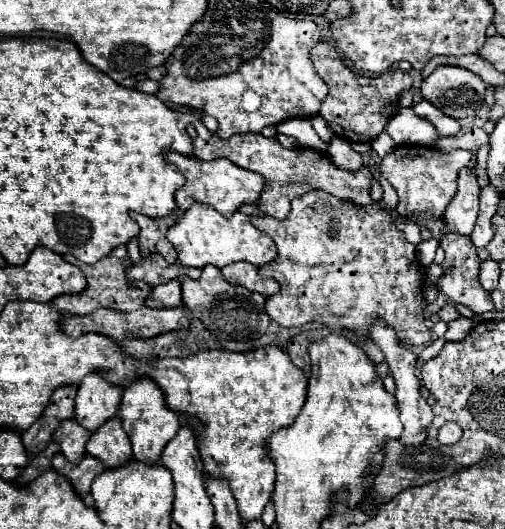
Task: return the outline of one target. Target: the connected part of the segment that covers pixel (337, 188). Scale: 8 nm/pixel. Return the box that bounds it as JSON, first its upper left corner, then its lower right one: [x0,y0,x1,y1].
[194,134,372,220]

